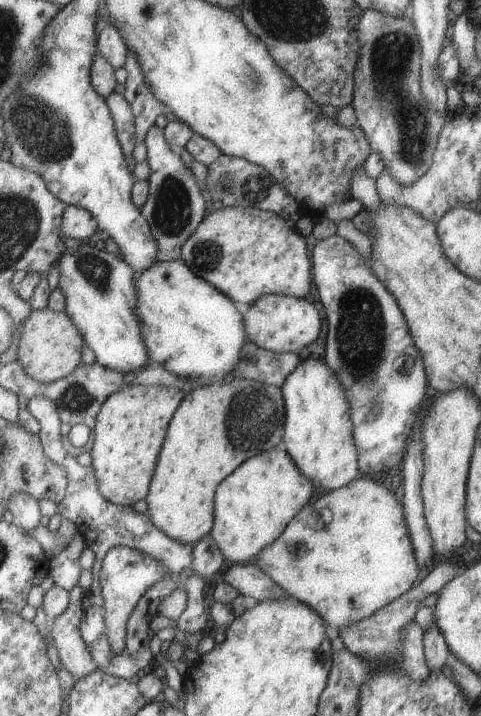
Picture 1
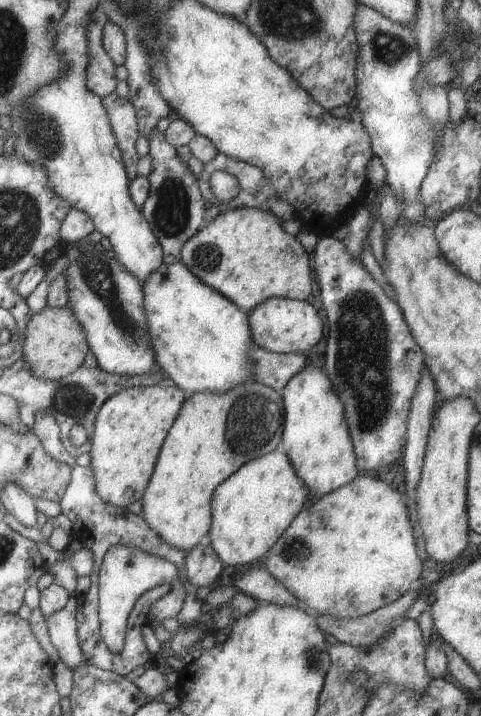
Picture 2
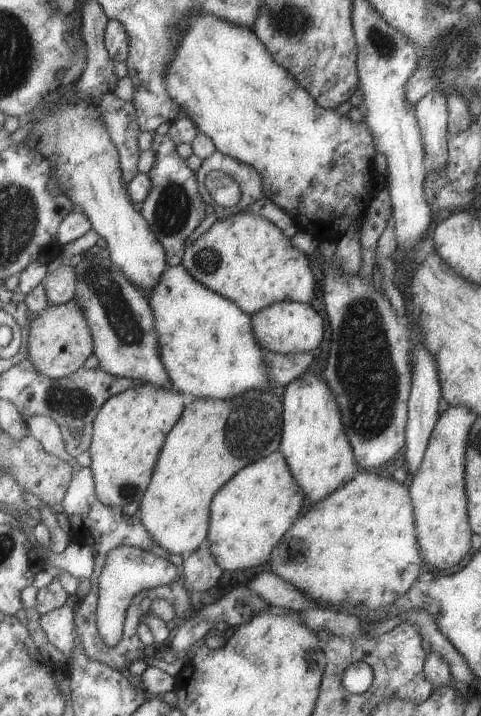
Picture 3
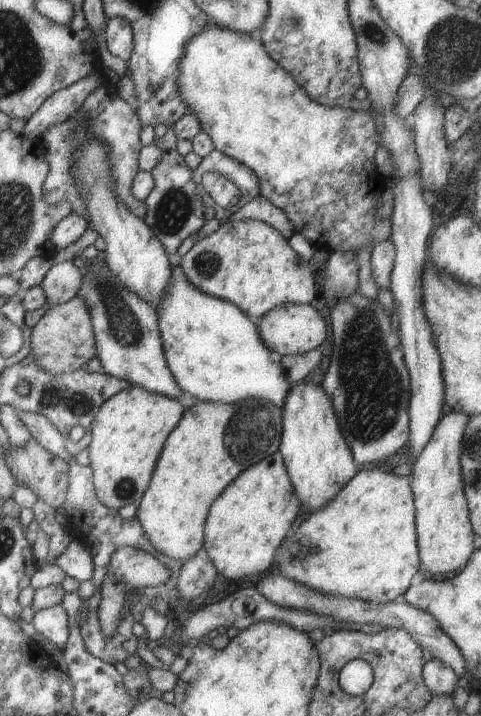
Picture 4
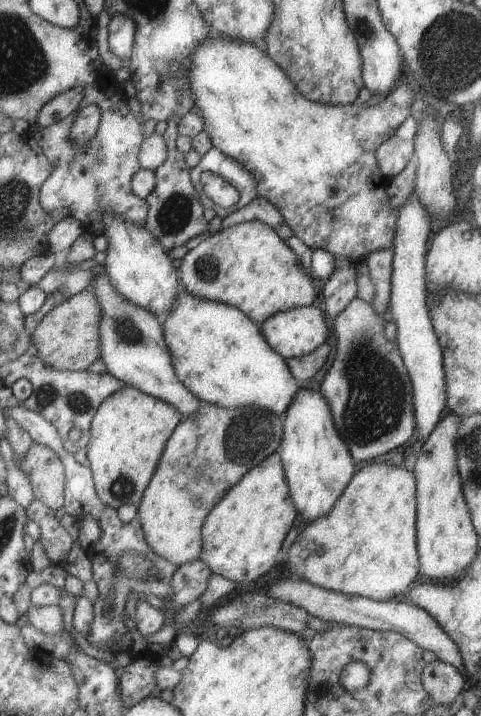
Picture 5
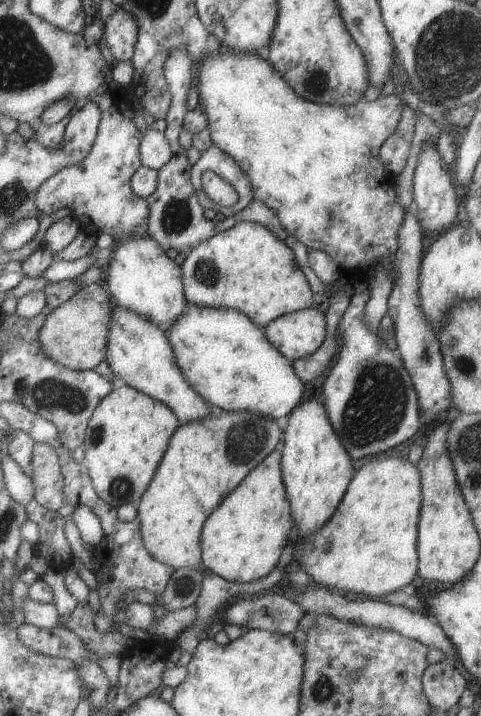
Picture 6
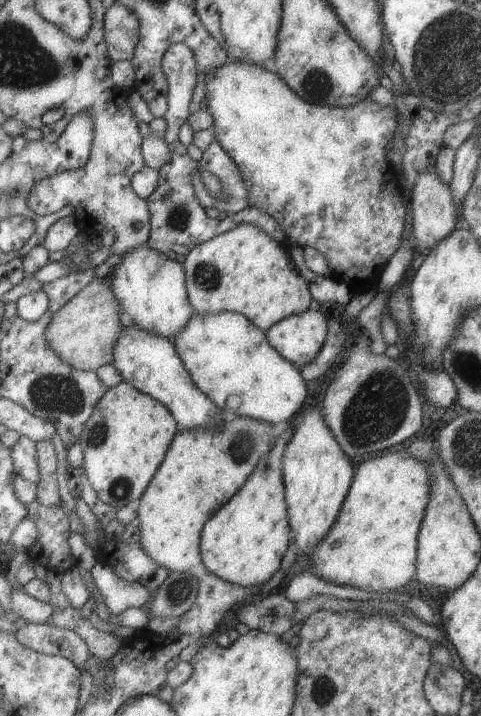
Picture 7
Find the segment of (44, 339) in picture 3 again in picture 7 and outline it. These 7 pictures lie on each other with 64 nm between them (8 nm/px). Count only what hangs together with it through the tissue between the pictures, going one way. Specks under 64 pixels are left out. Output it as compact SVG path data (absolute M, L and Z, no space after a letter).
M93 279L51 315L44 330L47 346L71 368L95 371L102 364L112 361L112 346L122 327L119 323L120 313L107 279Z

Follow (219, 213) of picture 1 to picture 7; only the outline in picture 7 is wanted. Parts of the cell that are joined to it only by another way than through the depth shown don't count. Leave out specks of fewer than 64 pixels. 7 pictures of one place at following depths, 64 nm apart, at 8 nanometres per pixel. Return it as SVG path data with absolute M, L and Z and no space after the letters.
M238 224L235 228L194 246L185 255L182 267L188 301L193 310L202 315L221 311L236 312L265 332L278 320L302 313L311 304L312 296L307 282L296 269L290 254L281 244L252 224Z

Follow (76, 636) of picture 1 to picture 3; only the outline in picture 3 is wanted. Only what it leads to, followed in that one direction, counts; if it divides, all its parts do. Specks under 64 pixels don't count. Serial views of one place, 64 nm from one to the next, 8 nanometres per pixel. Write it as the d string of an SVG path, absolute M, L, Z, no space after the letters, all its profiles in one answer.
M67 605L60 606L40 615L38 623L47 640L63 653L66 663L69 663L76 639L73 610Z

